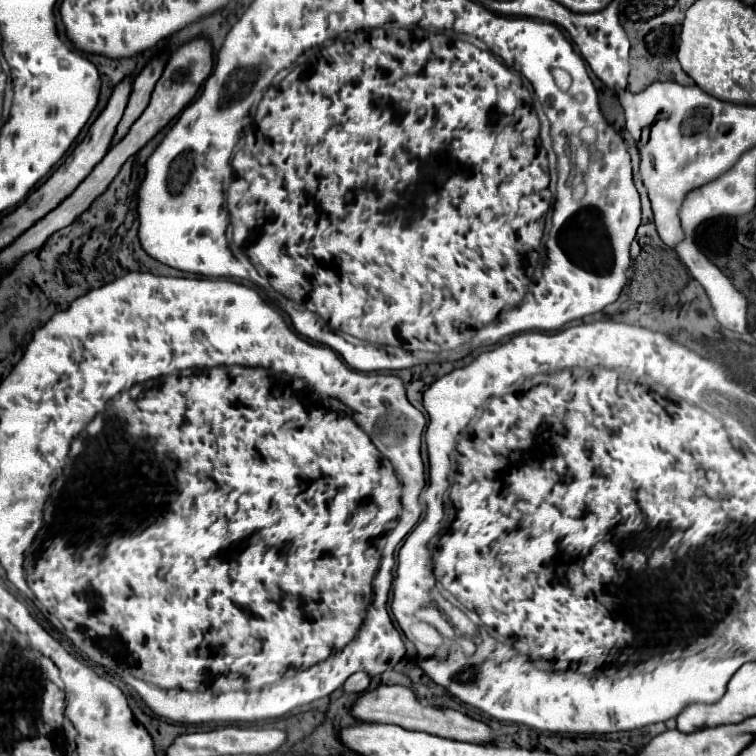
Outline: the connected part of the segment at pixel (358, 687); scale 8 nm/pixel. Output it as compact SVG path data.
M358 672L358 674L352 674L344 682L344 692L348 692L348 694L360 694L360 692L364 692L368 688L368 684L370 684L370 676Z

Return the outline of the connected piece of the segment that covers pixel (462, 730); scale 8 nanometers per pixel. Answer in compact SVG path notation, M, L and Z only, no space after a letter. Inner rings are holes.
M378 686L374 690L364 692L356 704L352 706L352 716L362 720L362 722L382 722L382 724L398 724L402 728L408 730L422 730L422 732L430 732L434 736L442 736L442 738L452 738L452 740L466 740L466 742L474 742L474 744L490 744L494 734L492 730L478 722L468 718L466 714L460 714L456 710L450 708L432 708L432 706L424 706L416 694L406 688L406 686Z

